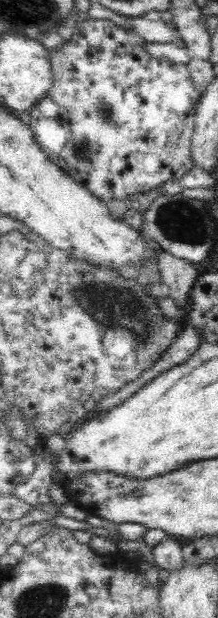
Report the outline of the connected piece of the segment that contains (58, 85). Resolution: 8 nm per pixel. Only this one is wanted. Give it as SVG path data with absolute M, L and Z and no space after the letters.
M78 20L69 39L65 39L58 48L58 57L56 61L60 63L60 59L68 59L68 65L54 65L54 49L47 49L49 64L52 70L52 83L48 91L35 103L32 104L30 111L30 123L28 127L34 134L36 142L42 148L42 151L55 163L66 175L78 180L84 185L89 192L96 194L104 203L108 203L111 199L124 200L126 197L137 196L139 193L150 191L152 187L156 187L164 183L167 179L181 179L184 173L188 173L192 166L195 165L192 158L192 135L195 127L195 113L199 103L201 92L192 86L192 80L188 69L184 64L173 64L166 58L156 58L150 55L146 46L148 42L142 38L142 34L124 28L116 23L108 20Z

